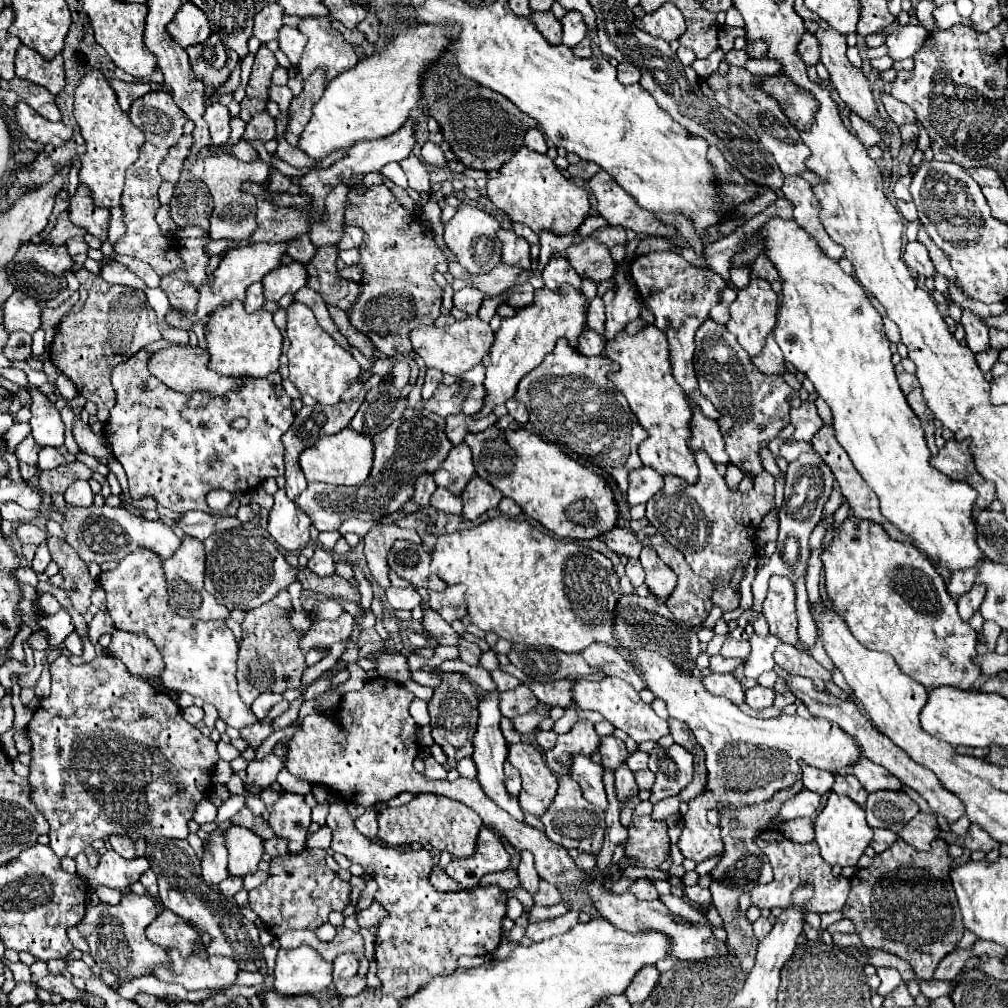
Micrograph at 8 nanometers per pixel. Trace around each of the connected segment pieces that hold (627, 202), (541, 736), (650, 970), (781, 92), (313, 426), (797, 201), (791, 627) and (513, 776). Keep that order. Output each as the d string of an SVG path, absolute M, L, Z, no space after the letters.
M599 170L589 180L589 188L597 198L597 212L609 224L619 224L637 232L639 236L675 236L675 230L671 230L671 226L661 224L655 214L643 210L637 200L629 196L621 186L617 186L617 182L605 170Z
M551 730L551 732L537 732L537 736L535 736L535 740L537 740L537 744L545 750L545 748L553 748L555 746L555 740L557 740L557 734Z
M645 966L645 970L641 970L641 974L637 974L637 978L633 978L633 982L629 984L629 990L625 990L625 996L631 1004L643 1004L645 998L651 996L653 988L659 982L659 970L655 966Z
M763 76L765 90L777 98L781 108L785 110L785 116L793 122L795 128L807 130L813 124L813 114L817 112L815 98L801 90L799 86L793 86L793 82L785 82L785 78L777 76Z
M363 388L359 394L350 402L339 402L337 406L321 406L321 404L315 404L315 406L303 406L297 416L295 416L295 422L293 426L285 432L283 436L283 444L285 444L285 478L287 478L287 484L285 484L285 490L287 490L287 496L289 498L297 498L305 488L307 488L307 480L301 472L301 466L299 466L299 456L303 450L307 450L309 446L313 446L323 434L337 434L339 430L347 428L349 422L353 420L355 412L359 410L359 404L362 404L368 390Z
M787 176L785 178L785 184L783 184L783 194L785 198L795 206L793 208L793 220L807 232L811 234L819 248L833 260L839 260L843 256L843 246L833 242L829 238L829 234L825 232L825 228L821 226L819 218L817 218L817 200L813 196L813 190L811 190L811 184L801 178L801 176Z
M773 576L769 580L769 592L763 602L763 614L767 618L771 634L779 636L787 644L797 642L795 586L789 582L789 578Z
M505 762L505 788L511 796L517 796L521 790L521 776L509 762Z

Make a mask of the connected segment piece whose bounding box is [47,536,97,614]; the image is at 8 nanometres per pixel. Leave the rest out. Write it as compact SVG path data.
M49 536L47 548L51 552L51 560L59 566L59 574L63 576L63 584L59 588L67 592L73 608L79 614L85 614L91 606L91 594L97 588L97 580L91 578L87 564L77 558L75 550L65 540Z

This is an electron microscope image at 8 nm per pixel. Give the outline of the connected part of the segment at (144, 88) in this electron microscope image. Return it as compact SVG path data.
M117 78L111 80L109 84L115 88L119 104L125 112L131 108L133 100L137 100L139 96L143 96L143 94L155 90L155 88L161 88L159 84L153 84L153 82L149 82L149 84L145 84L145 82L123 82L123 80L117 80Z

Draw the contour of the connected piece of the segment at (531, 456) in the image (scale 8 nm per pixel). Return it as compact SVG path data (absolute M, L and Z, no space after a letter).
M491 426L465 438L473 452L477 476L499 488L503 496L515 500L527 516L543 524L561 538L591 540L613 530L619 522L619 506L609 484L591 468L575 462L555 444L543 442L537 434L519 430L499 430Z

